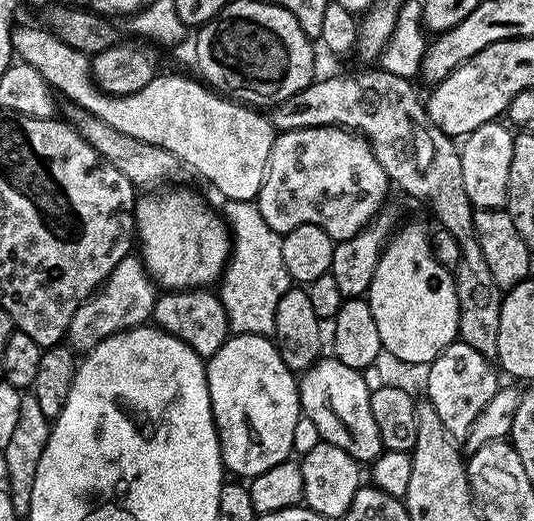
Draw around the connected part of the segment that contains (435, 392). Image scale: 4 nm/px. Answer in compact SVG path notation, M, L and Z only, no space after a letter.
M457 339L426 366L425 372L426 400L433 403L433 411L437 411L449 435L457 439L466 438L469 427L473 427L473 419L485 411L485 403L489 403L489 399L493 399L493 395L501 388L496 366L485 355L481 355L481 351L473 351L469 343Z

